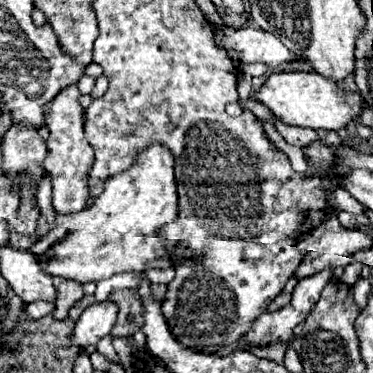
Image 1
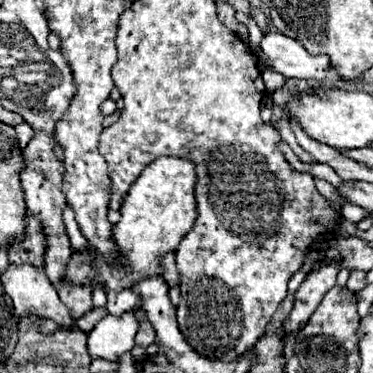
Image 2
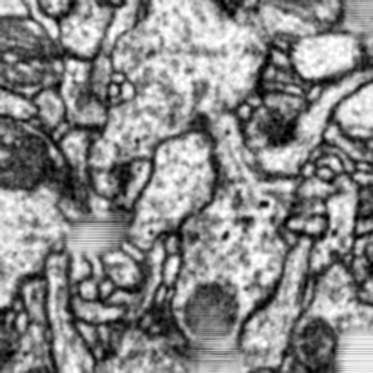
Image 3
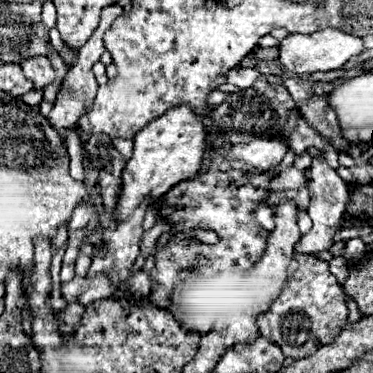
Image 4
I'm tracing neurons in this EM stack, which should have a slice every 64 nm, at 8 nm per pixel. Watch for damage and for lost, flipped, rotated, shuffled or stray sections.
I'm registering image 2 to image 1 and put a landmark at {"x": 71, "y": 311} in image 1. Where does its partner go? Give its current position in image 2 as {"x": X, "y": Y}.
{"x": 79, "y": 332}

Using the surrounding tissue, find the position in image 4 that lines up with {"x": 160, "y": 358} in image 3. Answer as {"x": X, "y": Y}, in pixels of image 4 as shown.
{"x": 138, "y": 343}

